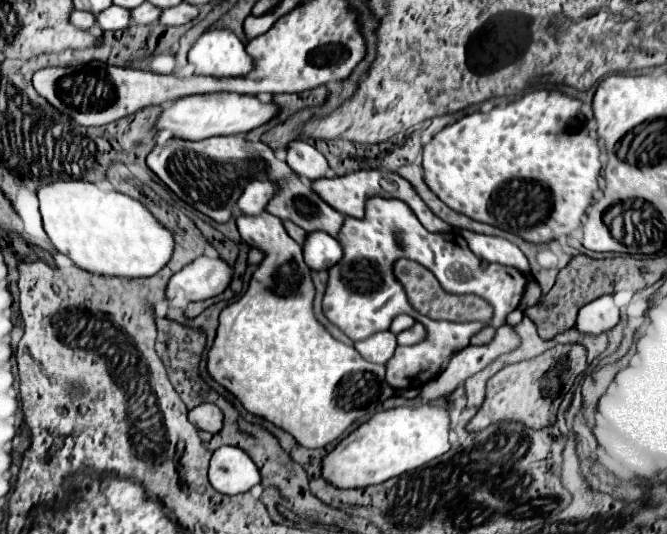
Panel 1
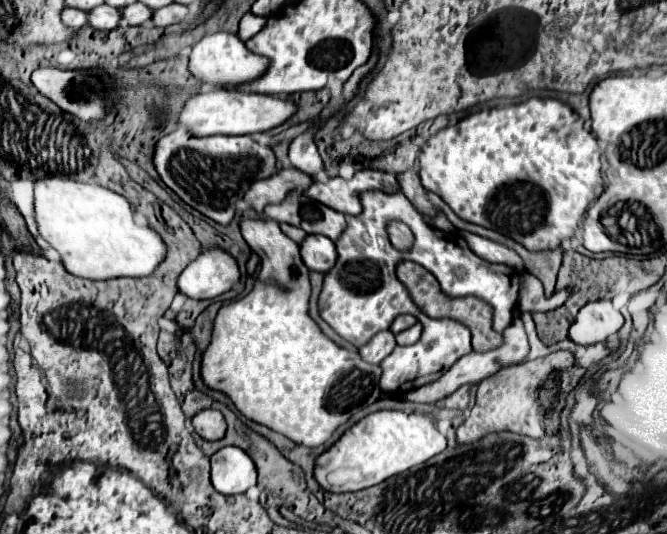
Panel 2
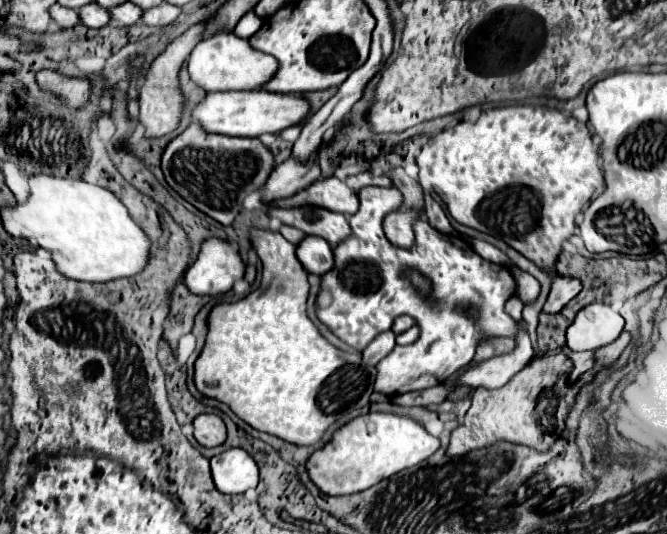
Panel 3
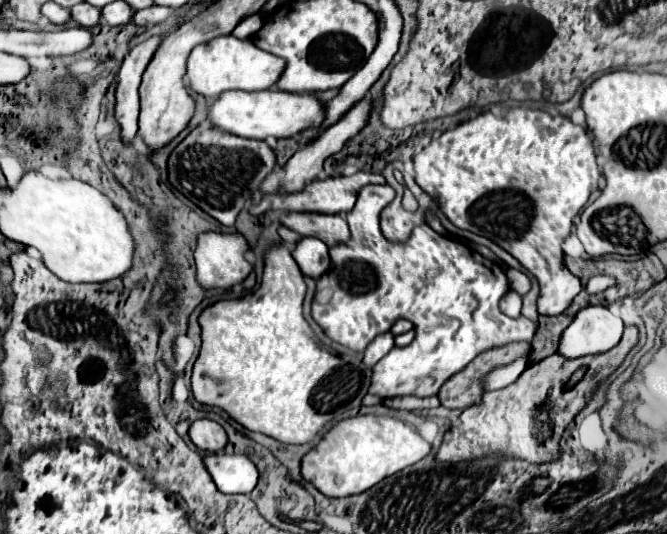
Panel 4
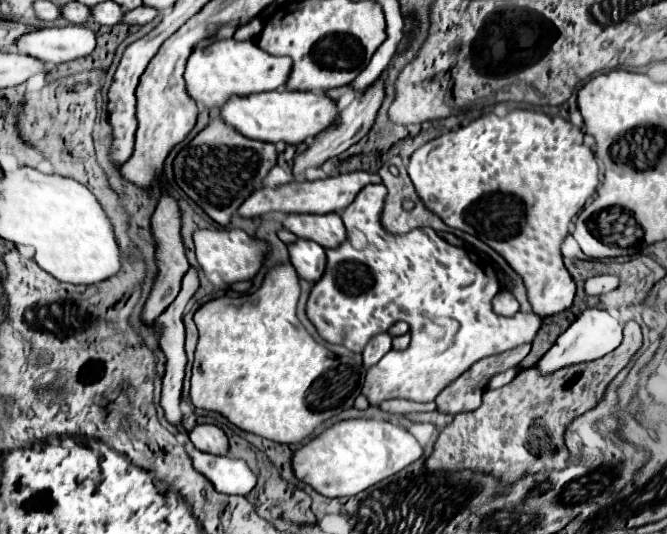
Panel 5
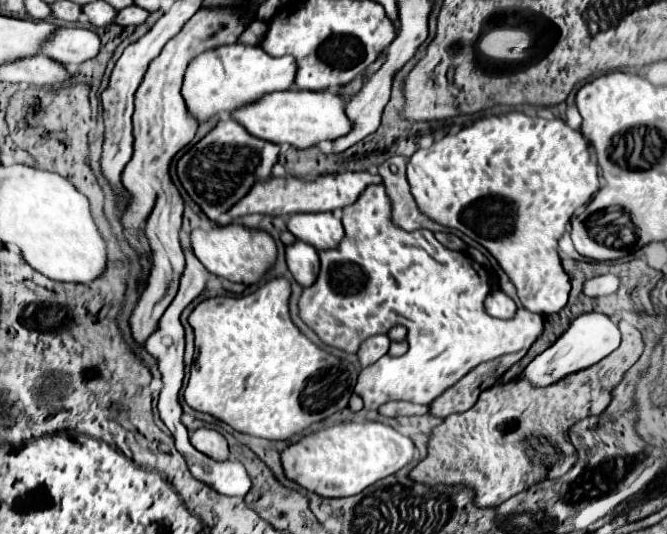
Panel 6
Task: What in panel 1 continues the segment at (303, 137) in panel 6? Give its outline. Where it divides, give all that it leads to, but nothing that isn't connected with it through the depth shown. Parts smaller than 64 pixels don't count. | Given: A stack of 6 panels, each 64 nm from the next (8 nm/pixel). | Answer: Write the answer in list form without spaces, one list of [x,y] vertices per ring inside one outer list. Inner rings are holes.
[[[194,94],[178,98],[164,114],[158,118],[156,128],[164,130],[170,136],[184,138],[184,140],[204,140],[210,136],[222,134],[246,134],[280,114],[280,108],[274,102],[262,102],[256,96],[248,94]]]

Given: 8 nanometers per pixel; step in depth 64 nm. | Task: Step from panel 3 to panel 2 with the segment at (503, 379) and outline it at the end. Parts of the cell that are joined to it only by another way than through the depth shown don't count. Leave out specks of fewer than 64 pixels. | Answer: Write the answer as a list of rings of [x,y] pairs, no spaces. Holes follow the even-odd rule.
[[[512,322],[512,324],[504,330],[504,344],[502,344],[500,348],[490,350],[490,352],[484,352],[484,354],[472,352],[472,354],[463,356],[438,380],[407,392],[403,399],[410,402],[427,404],[444,400],[446,396],[454,394],[460,386],[464,386],[464,384],[478,384],[478,382],[482,382],[484,378],[496,376],[500,370],[524,362],[526,356],[528,356],[528,338],[526,338],[526,332],[524,332],[524,324],[522,324],[522,322]]]

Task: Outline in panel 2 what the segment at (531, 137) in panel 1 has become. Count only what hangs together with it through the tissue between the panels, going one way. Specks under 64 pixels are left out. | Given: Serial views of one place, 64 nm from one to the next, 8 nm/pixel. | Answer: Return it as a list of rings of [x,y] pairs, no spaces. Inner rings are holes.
[[[530,98],[522,104],[514,104],[514,106],[504,106],[504,108],[492,108],[492,110],[484,110],[484,112],[476,112],[466,116],[464,120],[460,120],[456,126],[448,126],[444,130],[440,130],[436,136],[432,136],[422,152],[420,152],[420,180],[422,186],[434,194],[438,194],[452,210],[458,218],[496,230],[508,238],[512,238],[514,242],[522,244],[526,250],[530,252],[544,252],[544,250],[554,250],[562,244],[564,238],[572,238],[582,214],[586,212],[588,204],[592,200],[596,200],[602,194],[602,176],[600,176],[600,150],[598,150],[598,142],[596,138],[584,128],[584,122],[578,118],[578,114],[564,102],[554,100],[554,98]]]

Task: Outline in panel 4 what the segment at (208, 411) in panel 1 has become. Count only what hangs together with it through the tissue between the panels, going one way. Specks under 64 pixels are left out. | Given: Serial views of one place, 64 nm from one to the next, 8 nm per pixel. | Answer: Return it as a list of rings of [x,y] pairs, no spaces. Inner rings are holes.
[[[206,418],[196,420],[190,426],[188,434],[190,434],[190,440],[196,444],[196,448],[206,450],[206,452],[224,450],[226,444],[228,444],[224,428],[218,422],[212,422],[212,420],[206,420]]]

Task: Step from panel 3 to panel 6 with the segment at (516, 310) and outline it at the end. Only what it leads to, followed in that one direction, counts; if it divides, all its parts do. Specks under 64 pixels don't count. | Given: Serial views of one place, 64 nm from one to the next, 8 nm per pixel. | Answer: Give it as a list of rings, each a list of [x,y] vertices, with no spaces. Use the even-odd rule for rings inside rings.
[[[495,289],[490,292],[488,300],[484,300],[484,312],[488,312],[488,316],[492,318],[508,320],[516,314],[516,304],[502,290]]]

